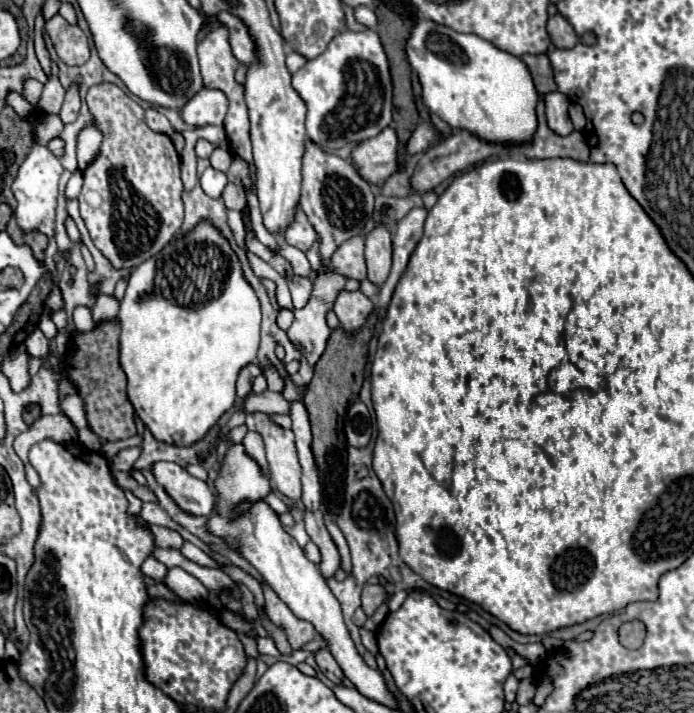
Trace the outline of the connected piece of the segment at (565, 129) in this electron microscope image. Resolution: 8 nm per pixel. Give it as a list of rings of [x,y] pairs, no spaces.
[[[550,93],[546,95],[546,121],[548,121],[548,127],[556,133],[556,135],[570,135],[574,131],[572,127],[572,121],[568,117],[568,97],[564,93]]]

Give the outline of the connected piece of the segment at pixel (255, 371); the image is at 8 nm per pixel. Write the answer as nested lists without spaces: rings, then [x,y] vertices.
[[[250,363],[250,365],[246,365],[246,367],[240,371],[238,383],[236,383],[236,393],[238,393],[238,397],[244,397],[244,395],[250,393],[252,381],[254,381],[254,377],[260,375],[260,373],[262,373],[262,367],[256,365],[256,363]]]

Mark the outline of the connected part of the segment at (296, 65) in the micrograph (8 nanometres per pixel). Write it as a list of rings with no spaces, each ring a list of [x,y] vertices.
[[[288,51],[288,55],[286,55],[286,67],[288,67],[292,73],[296,73],[300,67],[304,67],[306,61],[308,61],[308,59],[302,57],[298,51]]]

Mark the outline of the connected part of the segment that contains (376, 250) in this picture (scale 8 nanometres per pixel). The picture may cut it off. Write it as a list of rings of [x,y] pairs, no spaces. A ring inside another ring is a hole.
[[[382,223],[366,235],[366,265],[368,279],[380,287],[392,267],[392,237]]]

